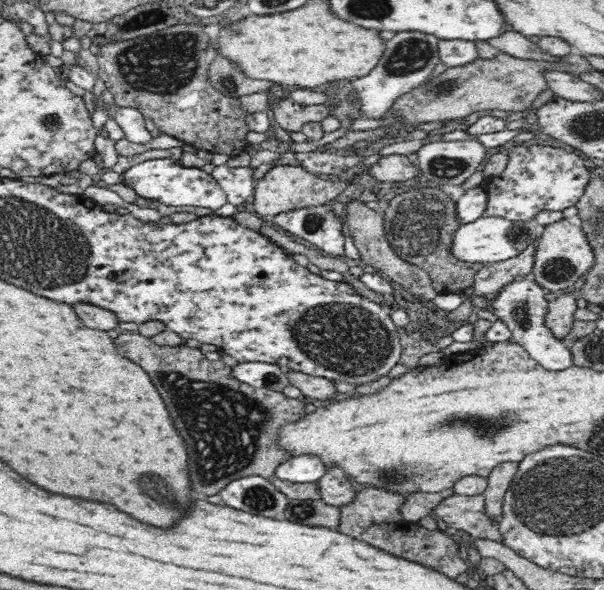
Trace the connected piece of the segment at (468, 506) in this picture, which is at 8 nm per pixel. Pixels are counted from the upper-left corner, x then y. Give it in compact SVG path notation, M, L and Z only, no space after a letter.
M454 494L442 498L429 516L436 522L443 521L448 528L454 528L460 533L501 541L499 522L492 522L484 512L483 495L467 497Z

